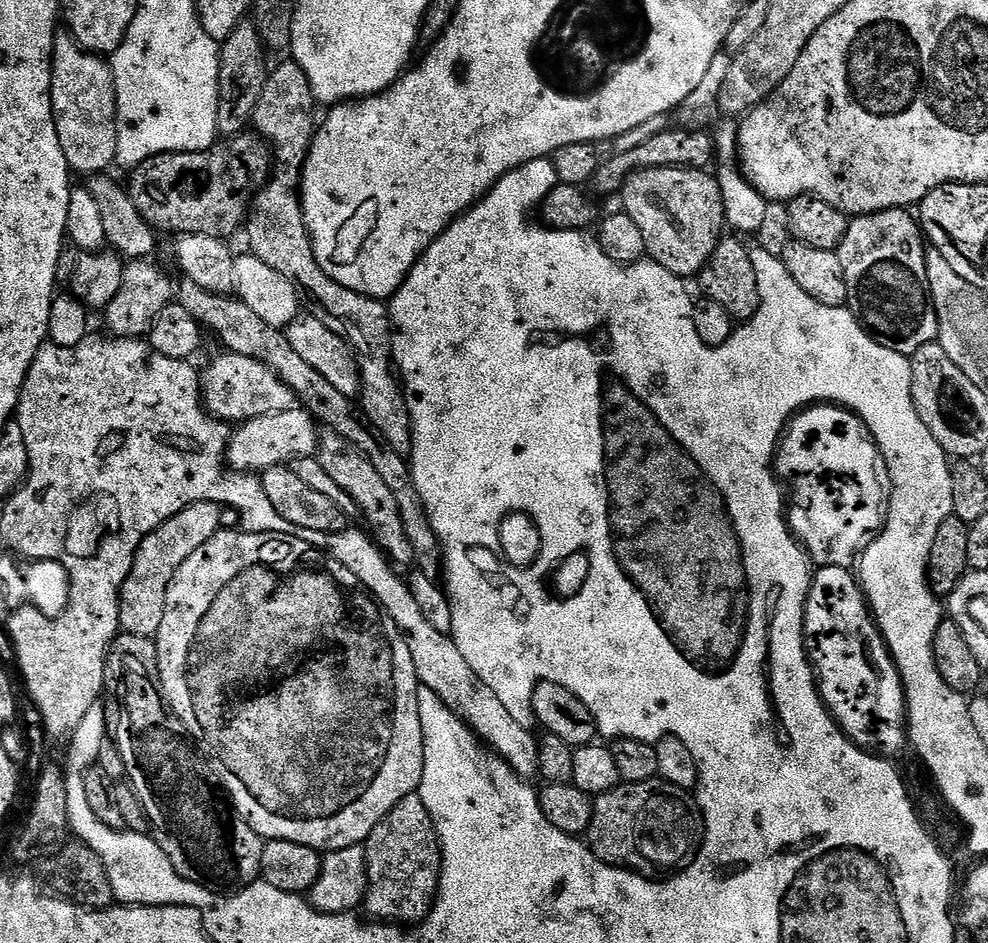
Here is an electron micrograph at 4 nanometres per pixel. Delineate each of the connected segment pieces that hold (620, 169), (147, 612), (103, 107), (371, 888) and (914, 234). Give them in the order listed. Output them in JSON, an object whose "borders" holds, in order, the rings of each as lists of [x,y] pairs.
{"borders":[[[[671,126],[664,133],[654,135],[626,154],[609,155],[593,174],[591,187],[600,192],[619,193],[624,181],[629,180],[633,172],[645,172],[651,168],[699,168],[707,169],[708,163],[716,156],[716,144],[708,132],[695,132],[692,128],[677,128]]],[[[210,501],[191,504],[178,514],[174,514],[174,518],[170,518],[162,526],[158,526],[158,530],[148,534],[148,537],[142,541],[132,560],[132,569],[125,579],[124,587],[120,589],[120,627],[127,635],[155,637],[156,631],[162,626],[162,614],[166,610],[166,594],[174,574],[180,571],[182,562],[188,561],[193,556],[194,550],[198,550],[208,541],[209,536],[221,527],[221,511],[221,505],[213,504]]],[[[57,39],[54,53],[54,67],[52,69],[52,113],[56,119],[56,129],[62,150],[66,154],[66,162],[73,173],[104,174],[109,171],[108,167],[116,164],[116,87],[112,85],[112,69],[107,59],[99,55],[81,50],[71,39]]],[[[419,795],[407,796],[366,837],[363,845],[368,859],[368,890],[362,901],[369,917],[380,922],[412,926],[428,919],[436,902],[442,877],[442,853],[436,828]]],[[[888,208],[884,212],[871,212],[849,219],[848,229],[838,249],[844,261],[848,304],[858,310],[859,319],[873,336],[890,342],[891,347],[905,354],[929,347],[939,334],[939,320],[933,301],[928,298],[928,264],[924,261],[924,248],[926,240],[917,217],[902,208]]]]}

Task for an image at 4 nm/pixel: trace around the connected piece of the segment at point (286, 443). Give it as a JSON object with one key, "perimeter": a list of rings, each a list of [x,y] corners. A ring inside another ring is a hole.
{"perimeter":[[[297,406],[291,412],[275,412],[260,415],[258,418],[243,421],[229,437],[226,445],[226,462],[240,473],[263,472],[267,468],[277,467],[278,456],[291,459],[293,456],[309,455],[318,442],[314,417],[311,412]]]}

